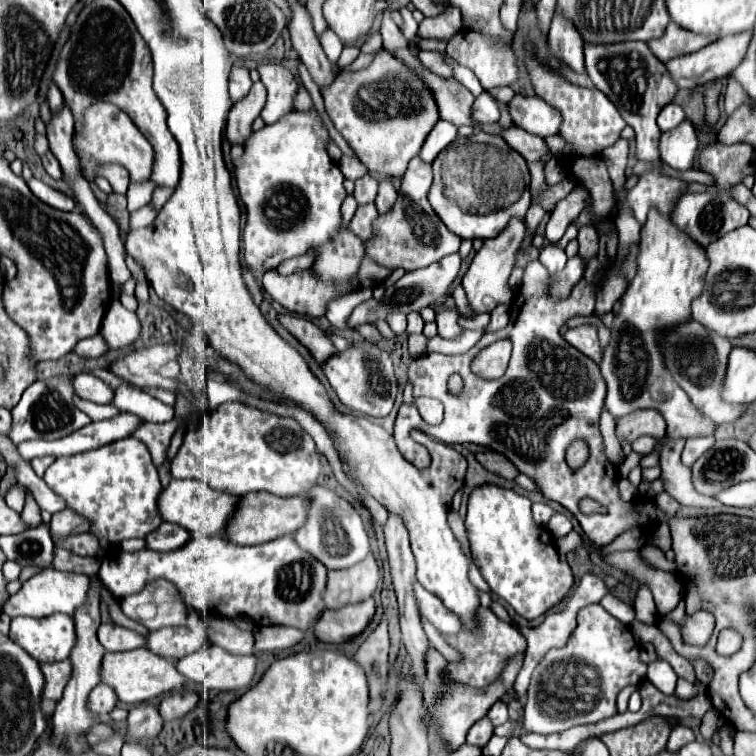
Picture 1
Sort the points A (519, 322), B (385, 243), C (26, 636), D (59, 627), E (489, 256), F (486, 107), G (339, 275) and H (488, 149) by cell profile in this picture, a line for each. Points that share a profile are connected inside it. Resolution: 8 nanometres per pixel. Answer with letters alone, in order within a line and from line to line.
A
B
C D
E
F
G
H

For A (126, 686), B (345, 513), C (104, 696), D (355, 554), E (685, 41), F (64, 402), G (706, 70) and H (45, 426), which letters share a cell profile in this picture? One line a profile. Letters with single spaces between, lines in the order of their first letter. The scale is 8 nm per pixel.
A
B D
C
E
F H
G

